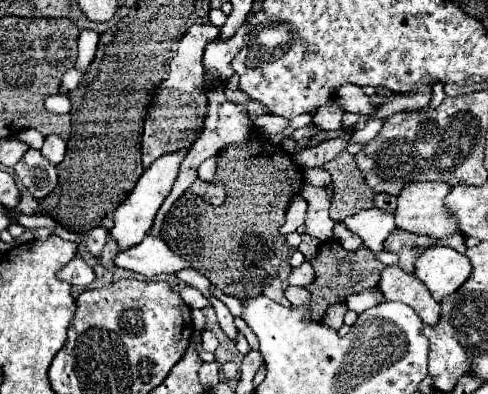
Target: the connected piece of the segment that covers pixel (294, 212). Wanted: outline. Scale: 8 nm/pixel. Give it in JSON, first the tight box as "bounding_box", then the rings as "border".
{"bounding_box":[282,195,306,235],"border":[[[296,195],[296,197],[292,197],[292,201],[290,201],[290,205],[288,205],[288,219],[286,219],[286,223],[282,225],[282,233],[284,235],[288,235],[288,233],[294,233],[300,225],[304,225],[304,217],[306,217],[306,201],[300,197],[300,195]]]}

